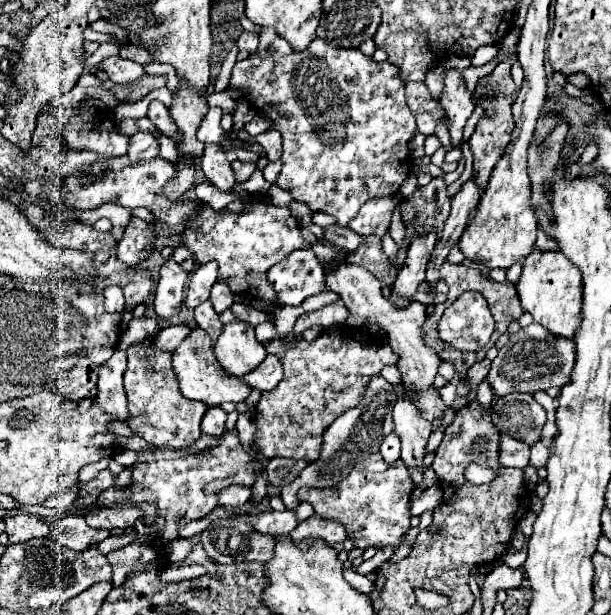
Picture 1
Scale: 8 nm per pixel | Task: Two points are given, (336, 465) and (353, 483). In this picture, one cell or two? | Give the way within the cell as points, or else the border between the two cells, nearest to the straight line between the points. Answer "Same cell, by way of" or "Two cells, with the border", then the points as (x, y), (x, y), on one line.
Two cells, with the border (300, 502), (298, 492), (302, 488), (324, 489), (336, 487), (354, 469), (358, 462), (368, 459), (368, 456), (375, 453), (380, 453)

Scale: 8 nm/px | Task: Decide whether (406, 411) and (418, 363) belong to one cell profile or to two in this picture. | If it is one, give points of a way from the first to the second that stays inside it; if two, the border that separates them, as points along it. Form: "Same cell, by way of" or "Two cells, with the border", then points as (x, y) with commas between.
Two cells, with the border (413, 396), (416, 408), (420, 409), (420, 414), (432, 425)

